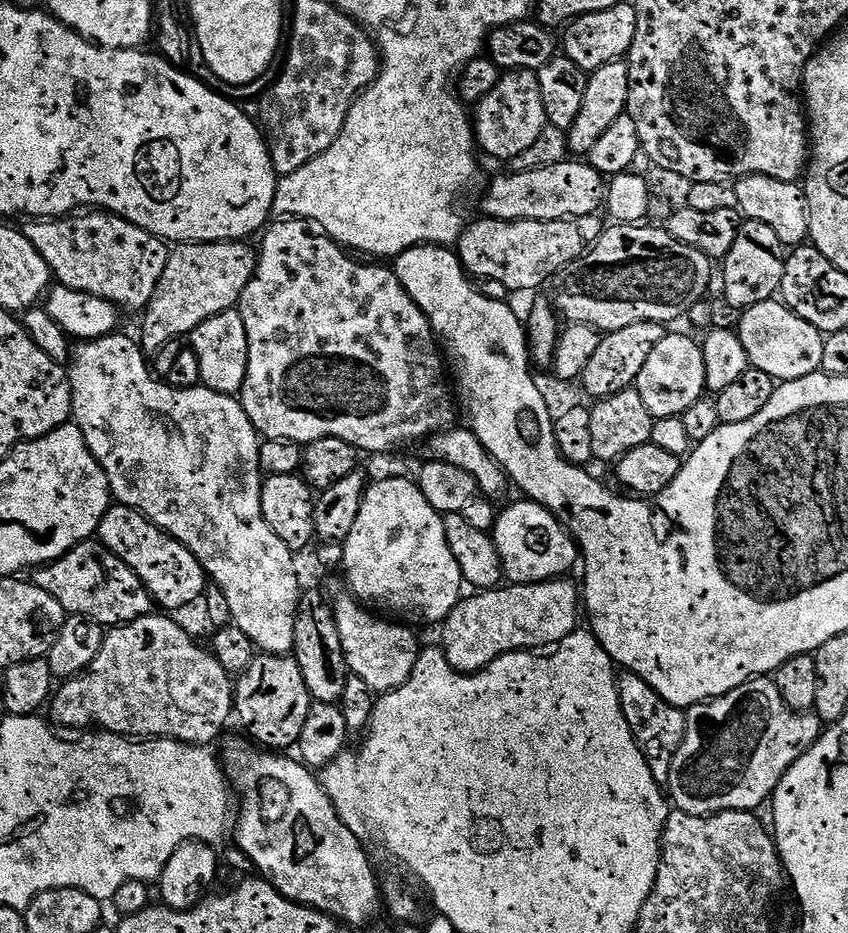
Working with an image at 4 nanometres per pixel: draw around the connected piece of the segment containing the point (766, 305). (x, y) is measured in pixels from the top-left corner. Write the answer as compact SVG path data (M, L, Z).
M773 298L743 309L739 316L740 325L735 325L734 331L740 337L751 367L776 382L806 378L821 371L824 336L820 329L791 312L787 304Z

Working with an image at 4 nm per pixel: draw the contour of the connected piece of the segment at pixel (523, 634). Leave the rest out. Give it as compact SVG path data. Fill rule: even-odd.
M568 578L544 580L540 584L514 584L498 588L477 591L476 596L461 599L447 619L443 621L444 641L442 647L444 656L450 666L457 672L479 672L499 656L508 652L527 652L529 650L544 650L549 646L558 646L572 632L577 631L576 615L582 612L582 592L568 581Z

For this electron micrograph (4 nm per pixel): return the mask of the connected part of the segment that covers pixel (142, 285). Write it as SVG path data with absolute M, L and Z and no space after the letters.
M73 215L71 218L44 218L39 222L28 222L28 225L23 225L22 231L26 239L34 246L34 250L38 250L38 254L48 264L49 273L59 283L65 284L67 288L82 290L86 294L94 294L98 298L115 304L120 310L147 308L150 298L162 278L162 270L166 270L169 245L165 241L159 240L154 234L134 226L130 221L124 220L120 216L92 215L96 216Z

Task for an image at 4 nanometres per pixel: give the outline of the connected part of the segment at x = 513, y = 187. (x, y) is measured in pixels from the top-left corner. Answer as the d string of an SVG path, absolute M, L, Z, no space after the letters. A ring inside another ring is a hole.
M568 158L561 164L548 164L545 168L532 168L529 172L516 172L513 176L500 176L488 188L480 208L490 220L574 220L581 216L595 217L606 200L606 180L591 164L580 158Z

